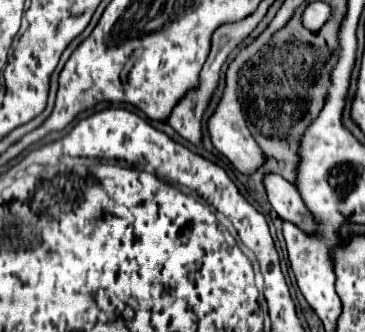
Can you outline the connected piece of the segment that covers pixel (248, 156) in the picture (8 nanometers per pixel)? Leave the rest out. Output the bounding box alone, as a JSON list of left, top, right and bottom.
[208,87,266,175]

